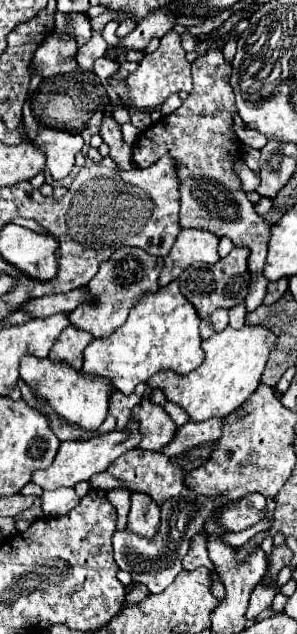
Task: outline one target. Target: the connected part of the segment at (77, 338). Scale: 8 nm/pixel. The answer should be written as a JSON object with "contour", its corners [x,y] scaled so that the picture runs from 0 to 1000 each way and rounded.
{"contour":[[[236,513],[229,519],[215,519],[215,525],[202,525],[202,532],[189,535],[162,563],[175,569],[189,569],[189,566],[229,569],[229,573],[242,573],[249,582],[276,582],[276,554],[303,538],[310,538],[310,525]]]}

